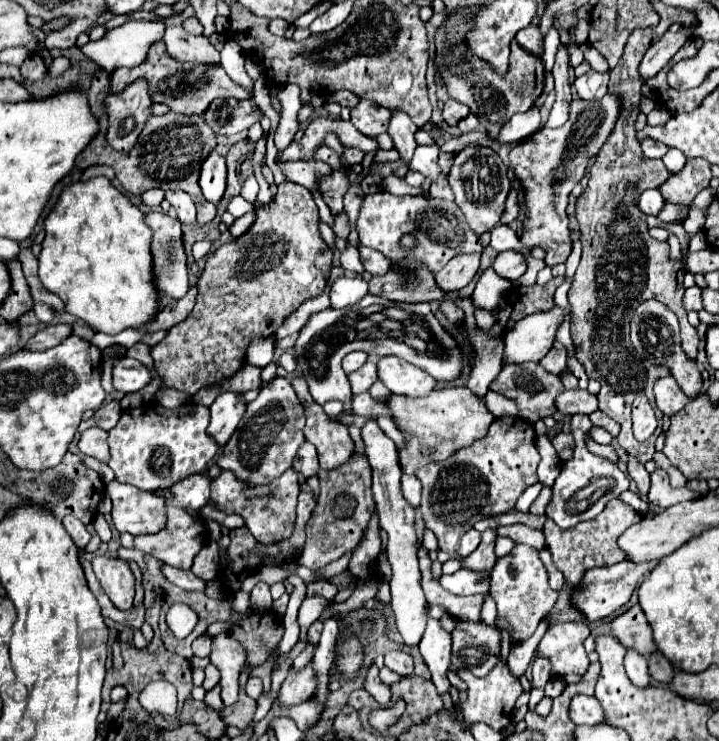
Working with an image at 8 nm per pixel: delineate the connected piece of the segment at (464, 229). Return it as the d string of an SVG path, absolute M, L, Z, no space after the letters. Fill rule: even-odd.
M379 191L377 195L365 197L363 207L357 221L359 241L371 249L381 251L391 261L401 261L405 257L423 261L433 273L441 271L453 257L461 253L481 253L481 237L469 231L465 215L455 203L447 203L443 199L433 199L425 195L403 195L395 197L387 191ZM413 235L415 245L407 251L403 249L401 237ZM459 241L459 243L457 243Z

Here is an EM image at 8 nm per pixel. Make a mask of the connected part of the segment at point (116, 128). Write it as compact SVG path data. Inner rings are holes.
M137 79L129 87L125 87L123 93L107 97L107 141L113 149L127 153L135 145L141 129L145 127L145 121L151 117L151 105L153 99L149 97L145 79Z

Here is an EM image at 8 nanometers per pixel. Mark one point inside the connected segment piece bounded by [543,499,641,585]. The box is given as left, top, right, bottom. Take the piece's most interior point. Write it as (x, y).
(593, 543)

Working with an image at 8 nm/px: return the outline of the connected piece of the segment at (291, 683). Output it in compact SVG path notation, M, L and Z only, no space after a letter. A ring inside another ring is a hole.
M311 663L305 665L299 673L295 673L291 669L283 687L281 687L281 691L279 691L279 703L283 703L283 705L303 703L313 695L315 685L317 685L317 679L315 679Z

